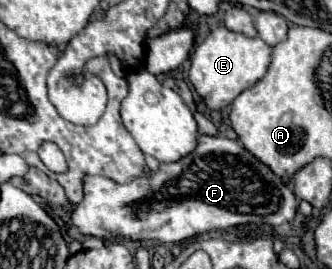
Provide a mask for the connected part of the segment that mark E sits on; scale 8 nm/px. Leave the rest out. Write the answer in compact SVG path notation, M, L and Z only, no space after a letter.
M214 28L208 38L194 48L190 56L192 66L188 78L208 110L222 110L230 106L238 94L254 86L266 74L270 64L270 52L272 48L260 38L248 38L228 28Z

